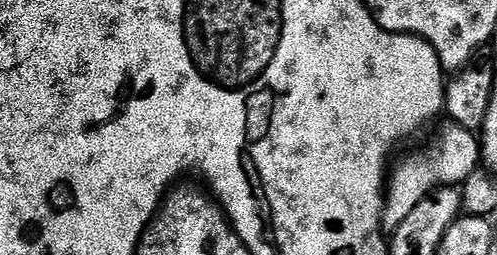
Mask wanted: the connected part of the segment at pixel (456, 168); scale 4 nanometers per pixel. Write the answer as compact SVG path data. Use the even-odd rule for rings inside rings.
M454 124L439 134L435 147L428 154L411 154L404 162L396 161L389 174L389 185L385 190L385 205L383 207L383 232L390 236L396 228L421 204L421 200L430 198L434 190L440 186L455 186L467 181L467 177L480 165L479 139L474 133Z

